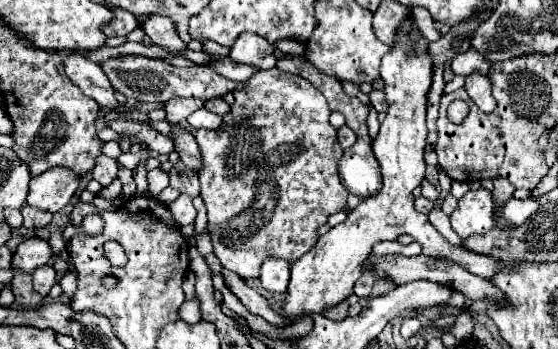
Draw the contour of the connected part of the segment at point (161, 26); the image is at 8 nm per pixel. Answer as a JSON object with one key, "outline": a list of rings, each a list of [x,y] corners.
{"outline":[[[148,16],[142,20],[142,28],[150,36],[150,40],[158,46],[164,46],[168,50],[184,50],[186,48],[186,42],[182,42],[178,38],[178,32],[170,18]]]}

